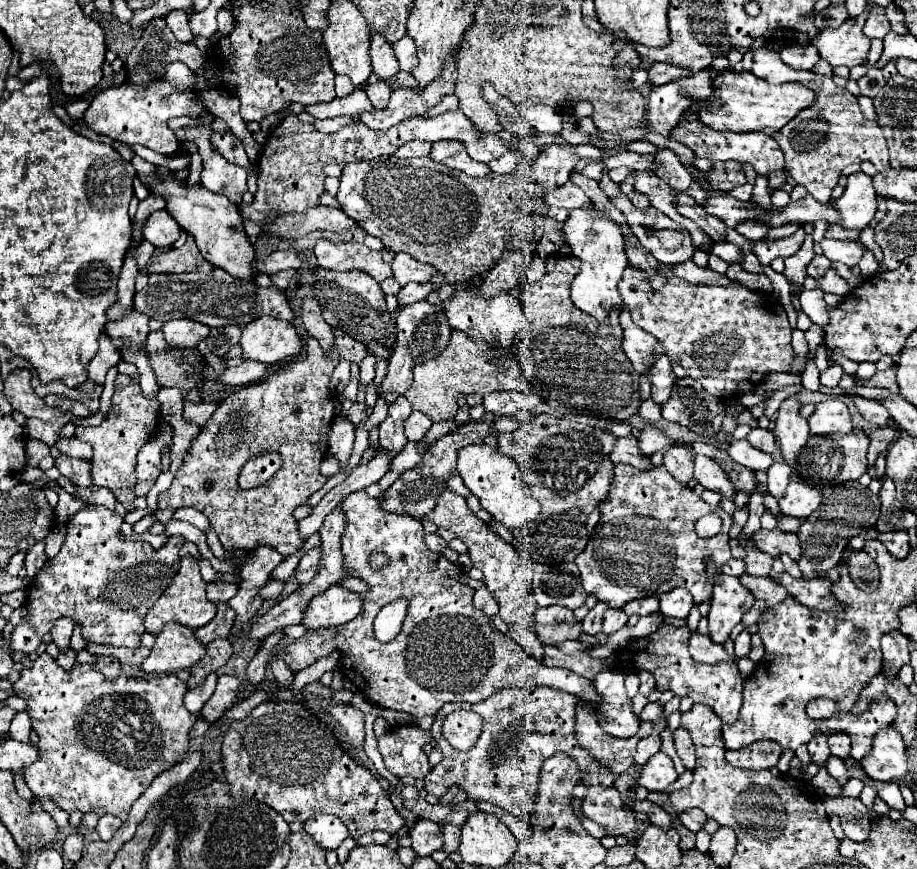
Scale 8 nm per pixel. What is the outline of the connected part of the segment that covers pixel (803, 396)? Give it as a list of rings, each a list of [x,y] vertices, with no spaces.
[[[802,386],[797,399],[801,402],[802,405],[810,403],[817,404],[819,401],[827,399],[827,396],[823,398],[823,394],[821,392],[811,392]]]

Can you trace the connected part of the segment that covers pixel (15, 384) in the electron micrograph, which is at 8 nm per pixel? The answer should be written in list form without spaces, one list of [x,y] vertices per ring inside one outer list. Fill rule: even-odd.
[[[15,368],[7,374],[3,382],[3,392],[9,404],[25,414],[27,418],[39,418],[39,420],[53,420],[59,418],[63,412],[49,408],[43,398],[39,398],[31,388],[31,374],[27,368]]]

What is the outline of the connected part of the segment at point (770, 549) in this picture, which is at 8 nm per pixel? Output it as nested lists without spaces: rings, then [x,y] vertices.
[[[779,528],[759,530],[757,534],[753,534],[753,540],[761,552],[767,552],[771,556],[789,554],[793,560],[799,560],[801,556],[801,542],[795,532],[783,532]]]

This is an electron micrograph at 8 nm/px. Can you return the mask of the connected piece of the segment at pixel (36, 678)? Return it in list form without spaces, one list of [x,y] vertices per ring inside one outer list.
[[[45,652],[27,672],[13,684],[9,694],[21,696],[27,704],[31,726],[39,736],[39,760],[25,768],[25,782],[35,798],[51,798],[65,812],[81,810],[95,812],[99,816],[111,814],[127,820],[133,802],[147,790],[147,786],[161,772],[169,770],[189,748],[189,728],[197,716],[183,706],[183,694],[187,686],[177,676],[151,676],[147,680],[129,678],[121,674],[113,682],[103,680],[101,674],[89,670],[89,664],[75,664],[73,670],[63,670]]]

